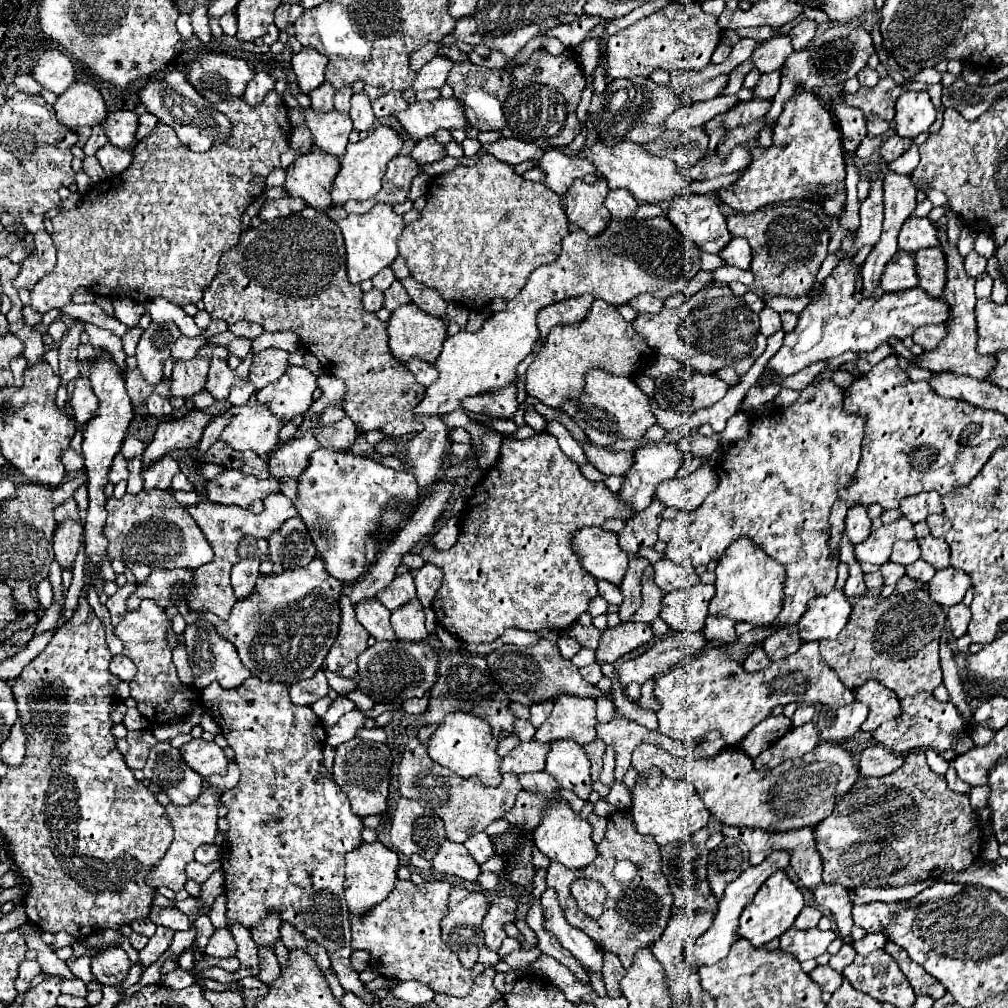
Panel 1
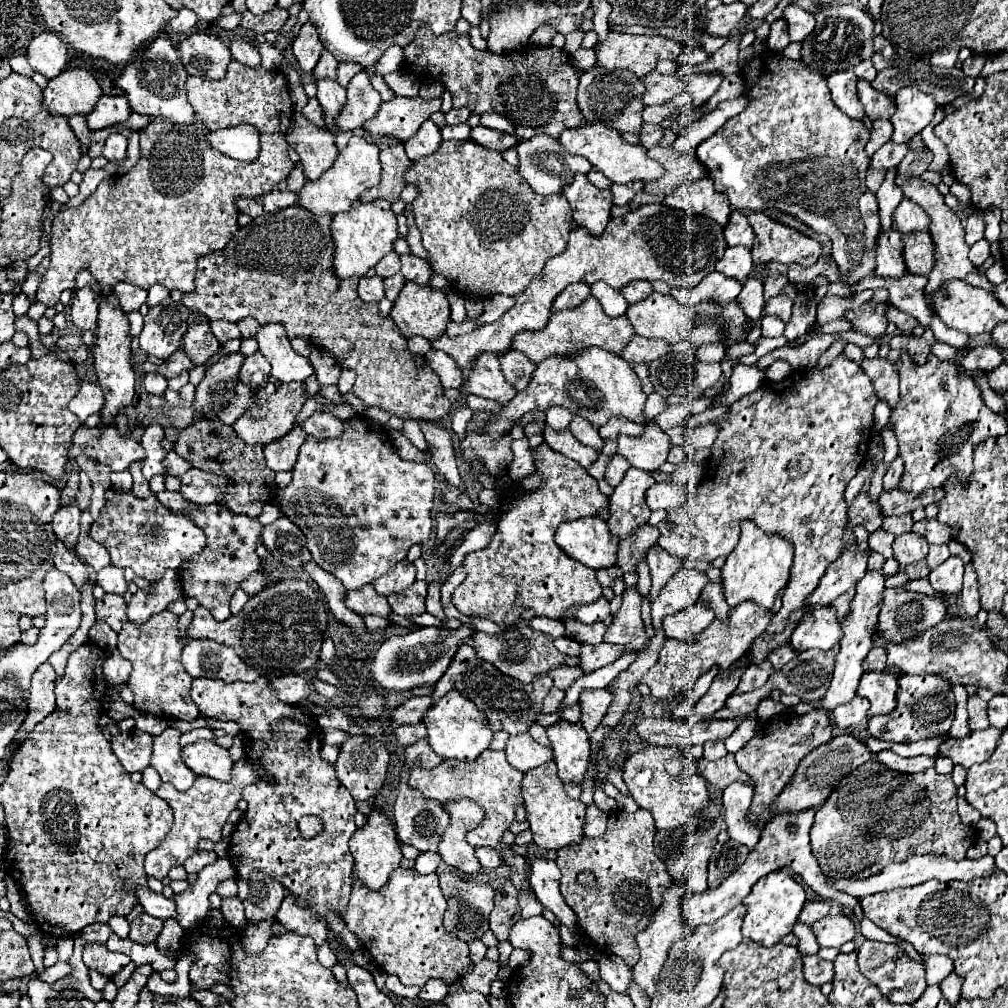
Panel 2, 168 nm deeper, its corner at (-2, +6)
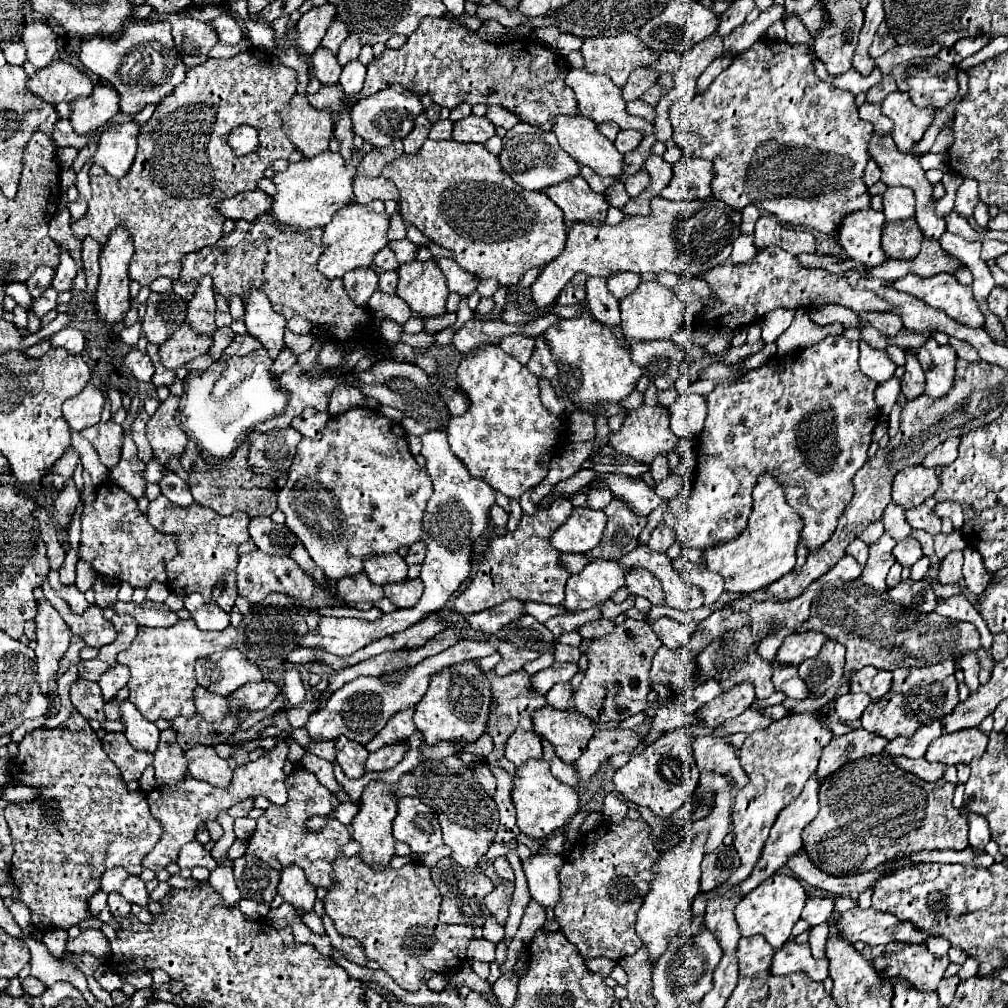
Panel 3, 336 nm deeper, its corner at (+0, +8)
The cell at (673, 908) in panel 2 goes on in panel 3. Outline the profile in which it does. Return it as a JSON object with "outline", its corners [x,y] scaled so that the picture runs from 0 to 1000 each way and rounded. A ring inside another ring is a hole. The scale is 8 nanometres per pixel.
{"outline":[[[696,825],[690,831],[681,831],[679,835],[667,839],[667,843],[657,845],[655,853],[649,857],[649,875],[645,877],[643,889],[639,891],[631,913],[631,927],[635,929],[639,938],[643,938],[647,952],[653,952],[659,946],[663,933],[673,929],[677,919],[687,911],[688,889],[694,883],[694,857],[698,851],[700,833],[702,825]]]}

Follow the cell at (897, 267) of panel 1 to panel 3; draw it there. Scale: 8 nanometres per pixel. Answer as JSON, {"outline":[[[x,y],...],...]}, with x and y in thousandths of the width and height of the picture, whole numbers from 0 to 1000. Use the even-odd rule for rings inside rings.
{"outline":[[[849,208],[833,220],[831,240],[839,252],[859,264],[873,264],[877,250],[873,244],[873,232],[877,226],[877,212],[869,208]]]}

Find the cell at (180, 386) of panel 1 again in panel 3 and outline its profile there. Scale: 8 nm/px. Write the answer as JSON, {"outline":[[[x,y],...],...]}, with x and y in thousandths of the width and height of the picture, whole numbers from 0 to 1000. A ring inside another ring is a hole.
{"outline":[[[202,274],[198,278],[198,284],[194,286],[192,296],[187,298],[187,321],[198,329],[198,331],[212,331],[214,321],[212,321],[212,288],[210,288],[210,274]]]}

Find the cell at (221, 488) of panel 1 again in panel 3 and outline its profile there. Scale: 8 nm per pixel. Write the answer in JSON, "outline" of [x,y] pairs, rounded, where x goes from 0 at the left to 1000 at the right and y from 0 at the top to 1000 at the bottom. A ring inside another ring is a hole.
{"outline":[[[165,468],[163,474],[157,478],[157,482],[159,482],[161,490],[175,502],[187,502],[187,500],[192,498],[192,494],[188,490],[188,484],[173,468]]]}

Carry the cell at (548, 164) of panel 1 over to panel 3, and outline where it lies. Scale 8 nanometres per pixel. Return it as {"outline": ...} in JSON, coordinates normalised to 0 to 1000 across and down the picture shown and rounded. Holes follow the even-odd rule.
{"outline":[[[514,121],[510,127],[502,131],[498,137],[498,151],[494,153],[498,169],[508,175],[508,179],[520,188],[540,188],[544,185],[552,185],[563,177],[573,175],[575,163],[567,159],[552,141],[548,131],[536,129],[524,121]]]}

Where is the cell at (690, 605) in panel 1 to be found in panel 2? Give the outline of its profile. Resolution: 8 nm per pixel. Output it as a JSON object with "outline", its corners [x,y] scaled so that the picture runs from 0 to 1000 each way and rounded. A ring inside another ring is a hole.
{"outline":[[[694,593],[685,603],[659,611],[657,619],[659,619],[659,627],[663,633],[688,635],[688,631],[694,629],[706,615],[708,615],[708,607],[702,603],[702,597]]]}

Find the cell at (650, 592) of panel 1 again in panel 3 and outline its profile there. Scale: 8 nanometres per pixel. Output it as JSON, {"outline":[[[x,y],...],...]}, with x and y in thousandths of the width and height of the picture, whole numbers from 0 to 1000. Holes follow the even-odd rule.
{"outline":[[[655,518],[655,520],[651,522],[651,526],[647,528],[647,534],[645,534],[643,542],[645,542],[647,546],[657,546],[657,548],[661,548],[661,546],[665,544],[665,540],[669,538],[669,534],[671,534],[671,528],[669,528],[667,524],[663,524],[659,518]]]}

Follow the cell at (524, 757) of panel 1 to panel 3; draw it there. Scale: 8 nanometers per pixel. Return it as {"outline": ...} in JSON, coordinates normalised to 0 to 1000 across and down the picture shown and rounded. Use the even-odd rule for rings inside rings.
{"outline":[[[510,724],[502,738],[502,752],[512,760],[518,760],[526,752],[536,754],[538,752],[536,730],[522,724]]]}

